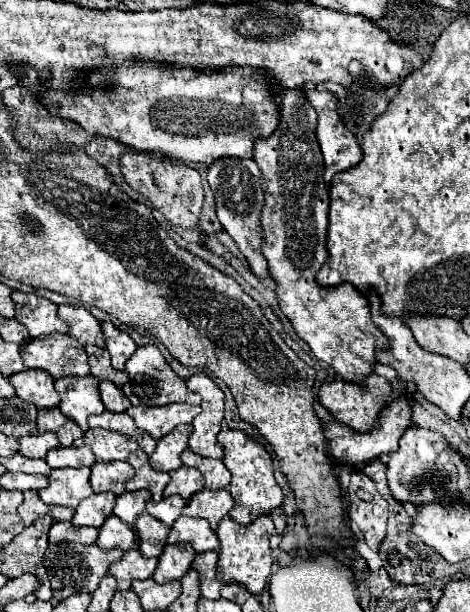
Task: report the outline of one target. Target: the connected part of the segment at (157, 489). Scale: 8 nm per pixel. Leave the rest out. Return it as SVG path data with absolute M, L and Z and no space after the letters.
M142 448L132 452L128 456L128 462L134 466L136 474L126 484L126 490L140 490L140 488L144 488L144 490L152 492L152 500L154 502L162 500L164 488L170 482L170 474L168 472L158 472L156 468L152 468L150 462L148 462L148 454Z

